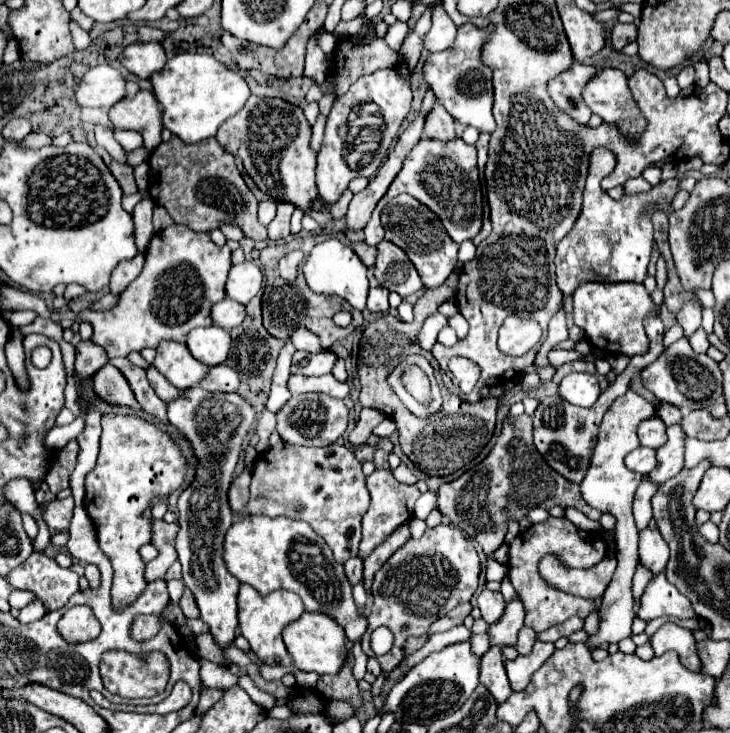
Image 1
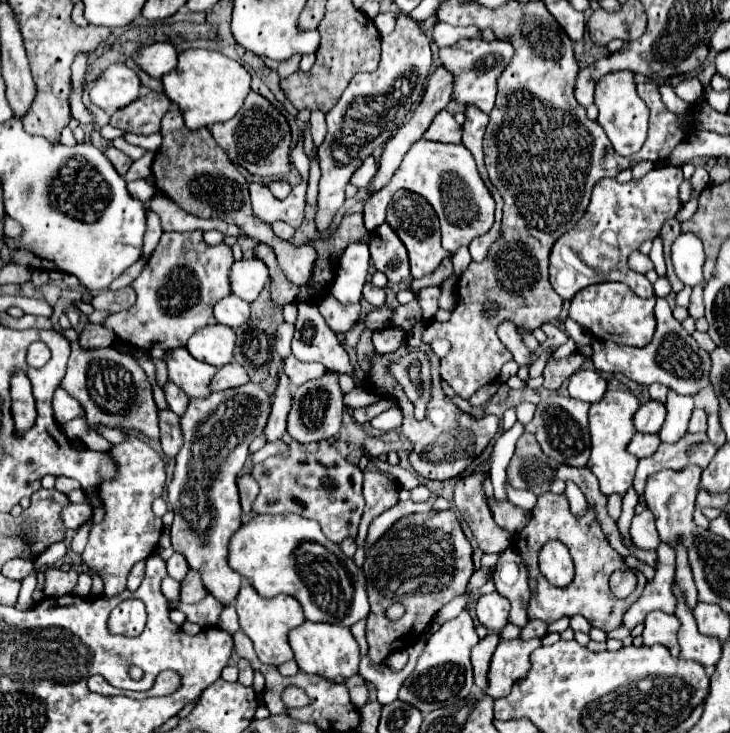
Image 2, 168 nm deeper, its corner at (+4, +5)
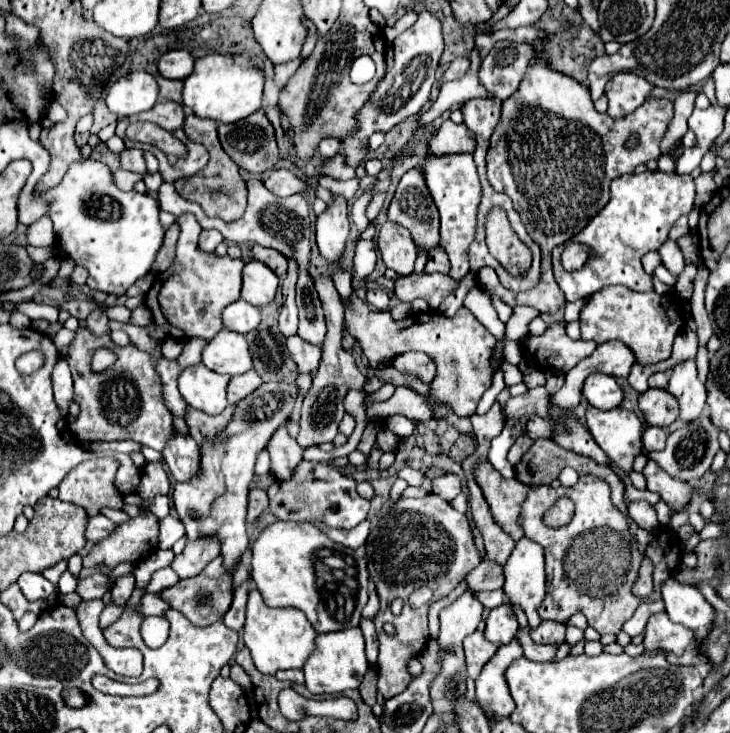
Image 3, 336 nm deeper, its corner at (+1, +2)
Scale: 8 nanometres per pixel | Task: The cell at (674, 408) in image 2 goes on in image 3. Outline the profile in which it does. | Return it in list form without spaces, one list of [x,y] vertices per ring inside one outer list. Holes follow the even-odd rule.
[[[692,358],[672,368],[668,392],[678,398],[680,418],[684,422],[692,422],[706,412],[706,386],[700,382],[696,362]]]

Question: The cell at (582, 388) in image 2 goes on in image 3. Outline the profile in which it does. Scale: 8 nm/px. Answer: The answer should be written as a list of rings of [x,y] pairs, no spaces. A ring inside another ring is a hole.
[[[590,374],[584,382],[584,398],[600,410],[614,410],[622,404],[624,390],[614,376]]]

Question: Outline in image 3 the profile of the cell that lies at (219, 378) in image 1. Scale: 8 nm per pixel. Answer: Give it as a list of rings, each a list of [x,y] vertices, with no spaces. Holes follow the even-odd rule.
[[[254,370],[240,374],[240,376],[232,376],[232,380],[228,384],[228,402],[230,404],[240,402],[248,394],[252,394],[260,384],[262,384],[262,378]]]

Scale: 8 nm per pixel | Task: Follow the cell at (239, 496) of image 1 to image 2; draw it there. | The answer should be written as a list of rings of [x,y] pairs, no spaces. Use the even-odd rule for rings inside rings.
[[[241,475],[237,479],[237,487],[239,487],[239,499],[241,499],[241,509],[243,513],[251,511],[251,503],[259,493],[259,485],[251,475]]]

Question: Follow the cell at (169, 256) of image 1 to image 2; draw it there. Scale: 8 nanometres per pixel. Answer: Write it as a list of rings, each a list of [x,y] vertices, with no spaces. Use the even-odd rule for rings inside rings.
[[[199,229],[191,233],[163,233],[149,263],[131,283],[137,295],[135,305],[109,315],[103,327],[109,327],[121,343],[135,349],[151,351],[153,347],[161,347],[163,351],[171,351],[185,347],[197,329],[215,323],[213,305],[231,293],[229,269],[233,261],[231,247],[225,243],[207,245]],[[187,251],[191,251],[191,257]]]

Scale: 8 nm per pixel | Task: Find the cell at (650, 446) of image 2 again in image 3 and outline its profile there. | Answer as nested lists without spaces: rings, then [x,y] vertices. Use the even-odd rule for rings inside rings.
[[[648,426],[642,434],[642,444],[646,452],[654,452],[654,450],[664,450],[666,444],[666,432],[660,426]]]

